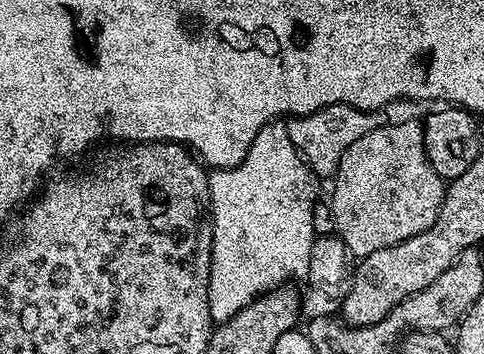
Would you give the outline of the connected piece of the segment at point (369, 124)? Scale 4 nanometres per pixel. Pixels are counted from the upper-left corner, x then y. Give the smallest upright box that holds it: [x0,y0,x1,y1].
[286,105,380,178]

